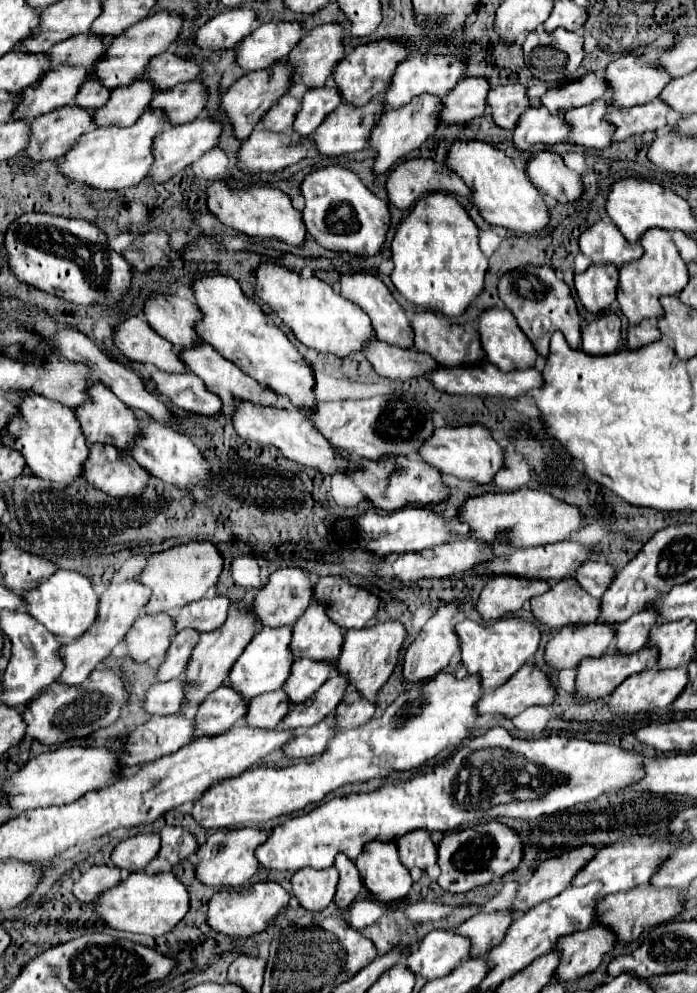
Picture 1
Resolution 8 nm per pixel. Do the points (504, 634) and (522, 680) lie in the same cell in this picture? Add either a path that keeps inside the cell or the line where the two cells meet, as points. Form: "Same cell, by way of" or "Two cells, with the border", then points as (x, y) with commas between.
Two cells, with the border (484, 692), (488, 691), (489, 689), (497, 688), (502, 684), (505, 684), (524, 664), (532, 662)

